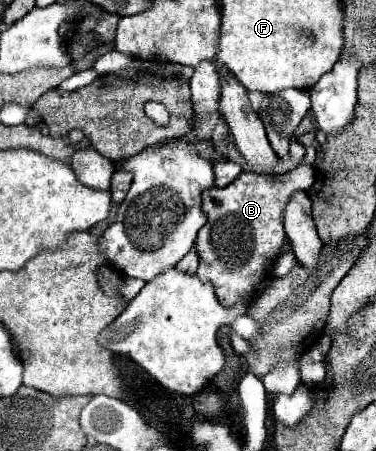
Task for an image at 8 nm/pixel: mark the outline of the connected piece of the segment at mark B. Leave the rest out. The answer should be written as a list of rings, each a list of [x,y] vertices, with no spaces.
[[[297,165],[285,173],[285,179],[269,179],[269,175],[241,173],[225,189],[213,187],[203,195],[203,211],[209,223],[199,231],[195,249],[201,255],[201,267],[197,275],[209,279],[217,291],[221,305],[231,307],[241,297],[251,301],[261,295],[265,283],[273,279],[273,265],[281,255],[281,243],[287,235],[283,229],[283,209],[289,195],[297,189],[309,189],[315,181],[315,169],[311,165]]]

